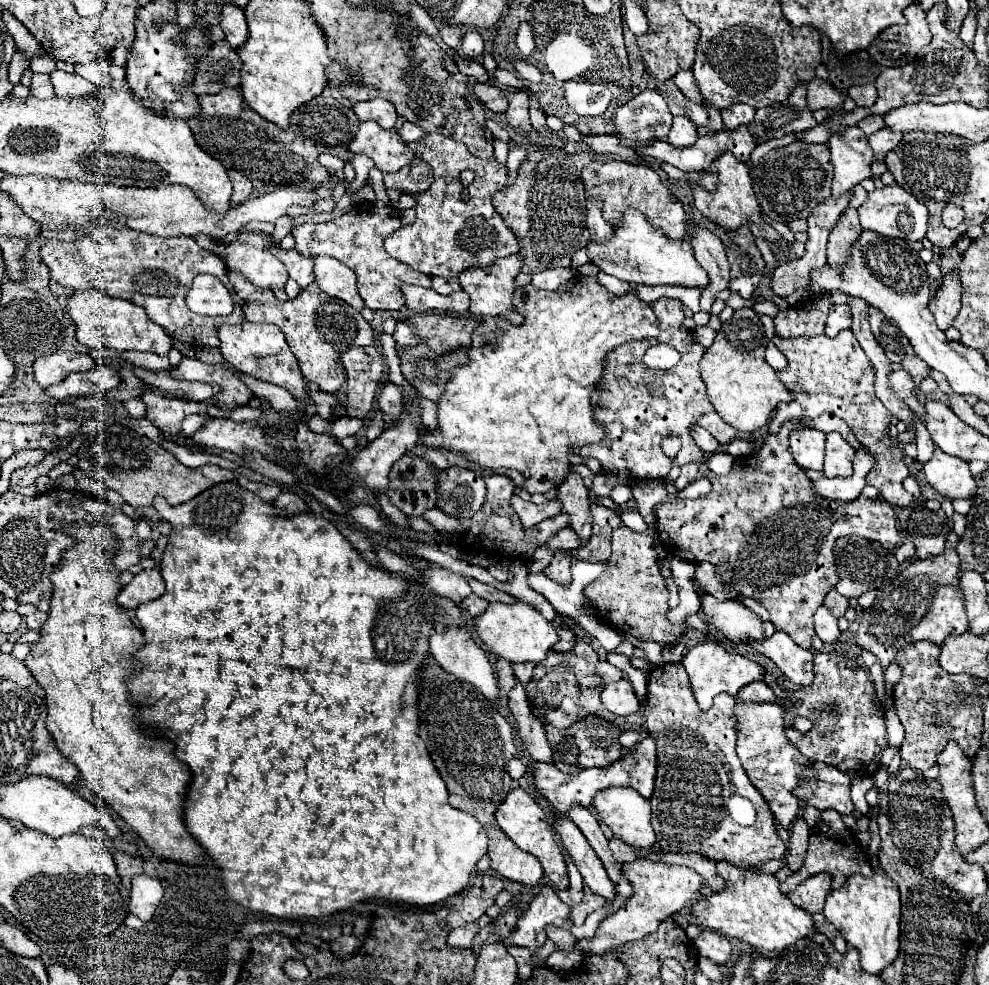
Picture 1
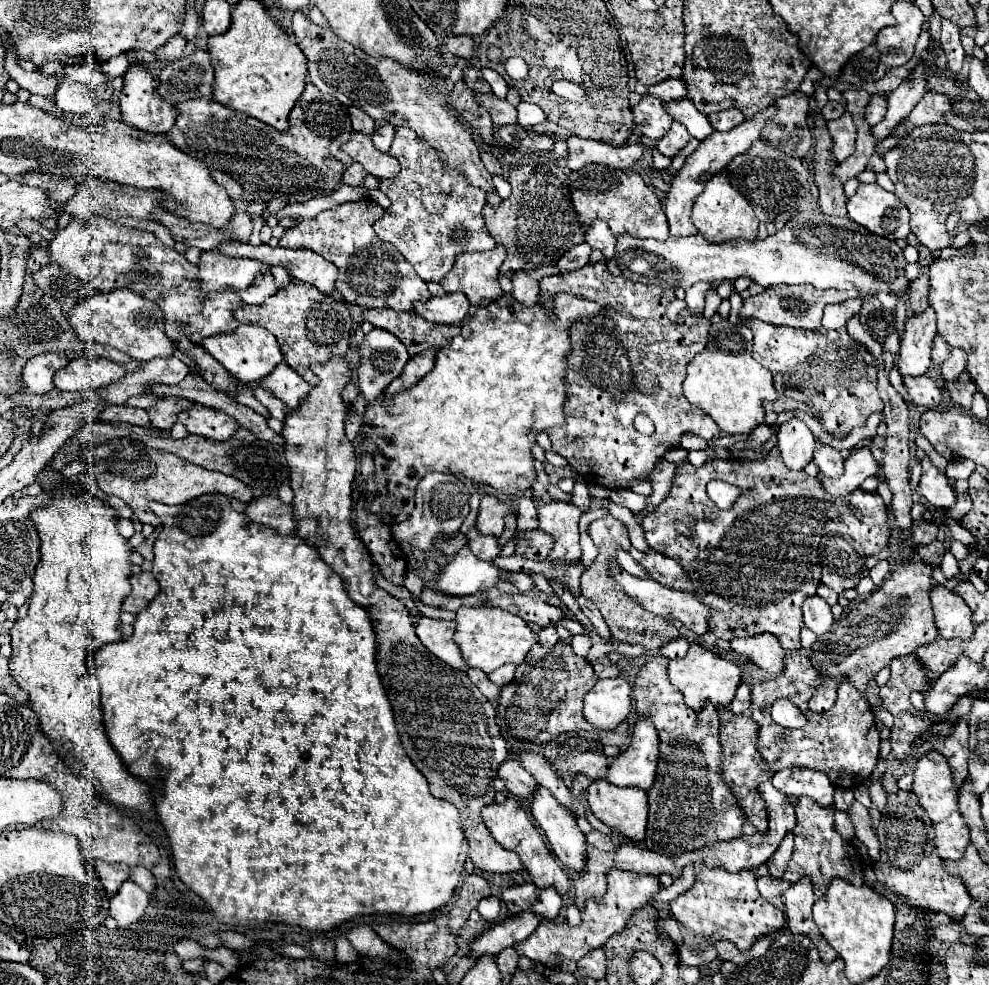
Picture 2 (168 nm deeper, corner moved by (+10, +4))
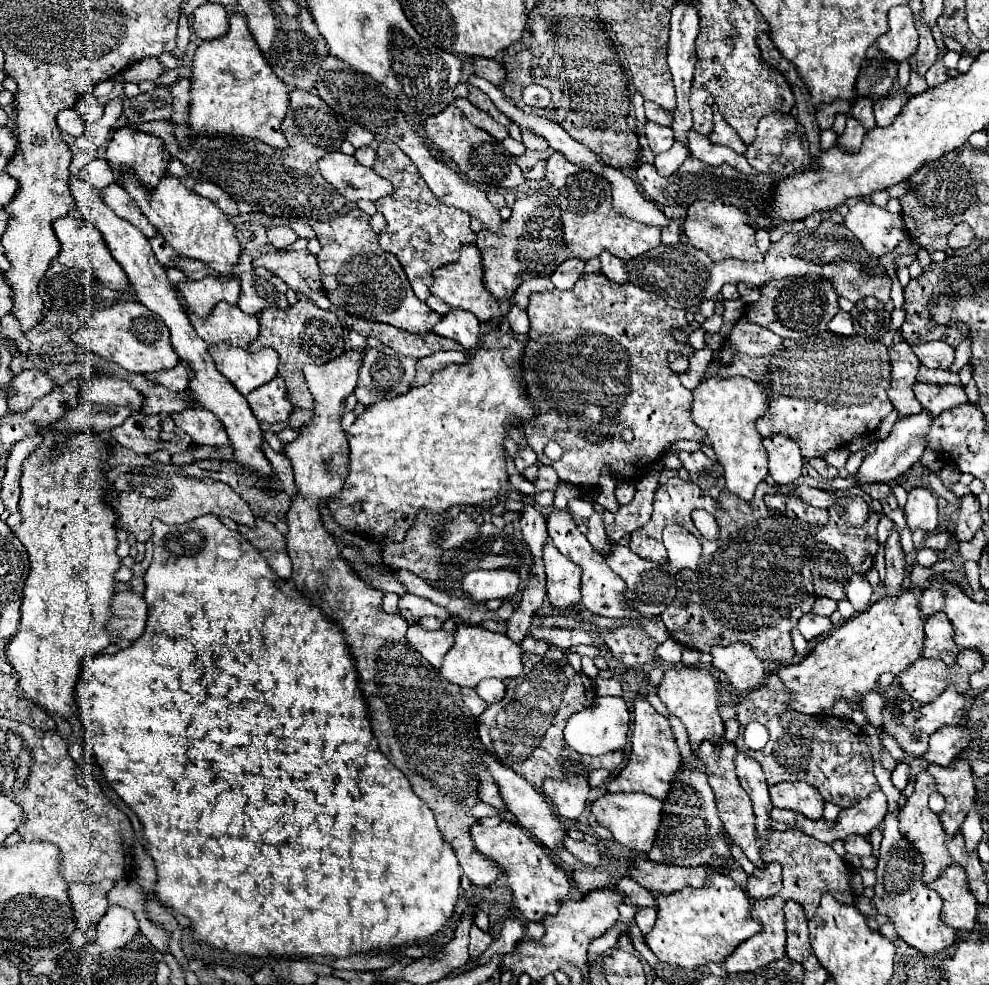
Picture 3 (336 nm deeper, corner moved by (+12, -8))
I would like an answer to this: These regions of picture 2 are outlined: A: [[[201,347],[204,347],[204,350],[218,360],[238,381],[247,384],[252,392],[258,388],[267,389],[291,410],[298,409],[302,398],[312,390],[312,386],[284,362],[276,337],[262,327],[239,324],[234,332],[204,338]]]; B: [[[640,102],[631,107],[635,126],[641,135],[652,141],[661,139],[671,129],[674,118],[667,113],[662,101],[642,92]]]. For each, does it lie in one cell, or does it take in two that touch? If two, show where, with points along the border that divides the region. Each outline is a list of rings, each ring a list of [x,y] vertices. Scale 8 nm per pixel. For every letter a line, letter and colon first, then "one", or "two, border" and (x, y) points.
A: two, border (282, 359), (268, 374), (247, 384)
B: one

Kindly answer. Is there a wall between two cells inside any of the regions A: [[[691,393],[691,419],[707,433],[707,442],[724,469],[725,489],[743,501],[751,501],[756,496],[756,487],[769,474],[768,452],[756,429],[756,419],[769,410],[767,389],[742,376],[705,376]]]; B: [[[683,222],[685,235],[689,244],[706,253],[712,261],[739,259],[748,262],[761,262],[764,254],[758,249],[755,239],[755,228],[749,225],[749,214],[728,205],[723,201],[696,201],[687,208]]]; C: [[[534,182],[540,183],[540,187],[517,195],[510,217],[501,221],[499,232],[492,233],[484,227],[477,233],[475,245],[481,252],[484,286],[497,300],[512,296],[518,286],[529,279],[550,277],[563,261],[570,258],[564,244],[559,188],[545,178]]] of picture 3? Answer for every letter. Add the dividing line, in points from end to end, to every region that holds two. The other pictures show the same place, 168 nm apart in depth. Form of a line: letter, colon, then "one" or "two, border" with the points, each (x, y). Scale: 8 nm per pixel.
A: one
B: one
C: one

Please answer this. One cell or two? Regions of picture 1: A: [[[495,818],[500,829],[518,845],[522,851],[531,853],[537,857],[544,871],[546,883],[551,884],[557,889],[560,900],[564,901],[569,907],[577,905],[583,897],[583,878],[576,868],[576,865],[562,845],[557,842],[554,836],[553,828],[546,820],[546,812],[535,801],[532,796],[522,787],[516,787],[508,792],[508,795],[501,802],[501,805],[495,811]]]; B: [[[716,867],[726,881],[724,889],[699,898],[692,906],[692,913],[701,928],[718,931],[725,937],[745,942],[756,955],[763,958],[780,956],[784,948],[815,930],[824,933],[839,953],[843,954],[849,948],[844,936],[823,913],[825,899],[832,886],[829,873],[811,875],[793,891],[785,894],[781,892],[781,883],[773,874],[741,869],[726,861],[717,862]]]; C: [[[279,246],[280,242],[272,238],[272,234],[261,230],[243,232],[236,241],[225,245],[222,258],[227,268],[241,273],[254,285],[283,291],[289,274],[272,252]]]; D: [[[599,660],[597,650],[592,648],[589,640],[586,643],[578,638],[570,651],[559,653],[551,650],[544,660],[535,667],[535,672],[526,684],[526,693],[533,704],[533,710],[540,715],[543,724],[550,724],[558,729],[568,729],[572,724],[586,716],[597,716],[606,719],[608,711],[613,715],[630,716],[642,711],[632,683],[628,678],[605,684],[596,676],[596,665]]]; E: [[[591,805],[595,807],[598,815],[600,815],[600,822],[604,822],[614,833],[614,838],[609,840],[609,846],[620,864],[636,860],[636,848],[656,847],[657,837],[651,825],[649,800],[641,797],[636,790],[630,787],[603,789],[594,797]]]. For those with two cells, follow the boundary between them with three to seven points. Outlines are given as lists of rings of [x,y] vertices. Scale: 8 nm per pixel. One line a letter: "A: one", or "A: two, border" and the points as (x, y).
A: two, border (563, 849), (562, 855), (564, 857), (568, 884), (564, 889), (557, 890)
B: two, border (787, 894), (795, 904), (803, 908), (811, 916), (815, 929)
C: one
D: two, border (605, 684), (600, 693), (600, 700), (608, 710)
E: two, border (614, 837), (623, 840), (635, 848)

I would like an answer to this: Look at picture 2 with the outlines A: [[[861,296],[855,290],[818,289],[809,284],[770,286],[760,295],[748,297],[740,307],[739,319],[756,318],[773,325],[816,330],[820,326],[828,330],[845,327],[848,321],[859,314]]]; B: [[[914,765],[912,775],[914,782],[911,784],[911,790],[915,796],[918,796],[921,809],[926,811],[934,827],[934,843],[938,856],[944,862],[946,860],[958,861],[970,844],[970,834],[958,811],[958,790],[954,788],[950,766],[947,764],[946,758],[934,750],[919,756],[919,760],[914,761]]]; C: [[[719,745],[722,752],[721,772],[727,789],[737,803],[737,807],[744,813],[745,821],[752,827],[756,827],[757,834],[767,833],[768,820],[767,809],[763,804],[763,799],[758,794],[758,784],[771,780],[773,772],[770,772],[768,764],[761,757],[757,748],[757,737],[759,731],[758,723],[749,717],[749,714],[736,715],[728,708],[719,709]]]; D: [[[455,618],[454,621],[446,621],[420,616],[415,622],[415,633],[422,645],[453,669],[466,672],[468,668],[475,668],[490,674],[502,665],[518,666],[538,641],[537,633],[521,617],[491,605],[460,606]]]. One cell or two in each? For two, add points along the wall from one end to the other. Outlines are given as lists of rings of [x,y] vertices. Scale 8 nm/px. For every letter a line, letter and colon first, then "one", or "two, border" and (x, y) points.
A: two, border (859, 296), (850, 297), (841, 302), (829, 303), (822, 311), (821, 325)
B: one
C: one
D: two, border (455, 619), (456, 627), (453, 633), (453, 642), (459, 649), (461, 658), (469, 667)

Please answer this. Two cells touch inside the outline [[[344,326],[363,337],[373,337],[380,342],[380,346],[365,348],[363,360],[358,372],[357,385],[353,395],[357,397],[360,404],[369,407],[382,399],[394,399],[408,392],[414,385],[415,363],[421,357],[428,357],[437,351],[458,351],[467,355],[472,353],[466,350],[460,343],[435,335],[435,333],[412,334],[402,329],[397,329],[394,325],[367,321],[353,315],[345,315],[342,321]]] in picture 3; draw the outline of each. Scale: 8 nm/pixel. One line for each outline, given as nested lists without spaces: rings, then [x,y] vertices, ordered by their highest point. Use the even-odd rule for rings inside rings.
[[[345,315],[342,321],[344,326],[363,337],[373,337],[380,344],[390,347],[396,353],[401,353],[403,357],[421,359],[428,357],[437,351],[458,351],[467,355],[472,353],[466,350],[460,343],[435,335],[435,333],[412,334],[402,329],[397,329],[394,325],[367,321],[353,315]]]
[[[383,344],[377,347],[365,348],[364,350],[365,353],[363,353],[362,365],[358,372],[357,385],[353,392],[360,404],[369,407],[382,399],[399,397],[412,388],[416,379],[416,359],[403,357],[401,353],[396,353],[396,351]]]

